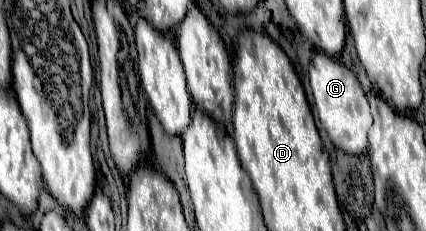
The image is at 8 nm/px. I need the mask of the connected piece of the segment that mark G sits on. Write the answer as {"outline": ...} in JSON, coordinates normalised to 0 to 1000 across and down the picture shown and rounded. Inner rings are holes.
{"outline":[[[751,221],[732,238],[723,325],[728,325],[728,368],[732,368],[751,532],[761,567],[775,584],[779,619],[822,671],[850,671],[864,636],[864,558],[873,532],[873,498],[869,498],[864,429],[836,325],[803,264]]]}

